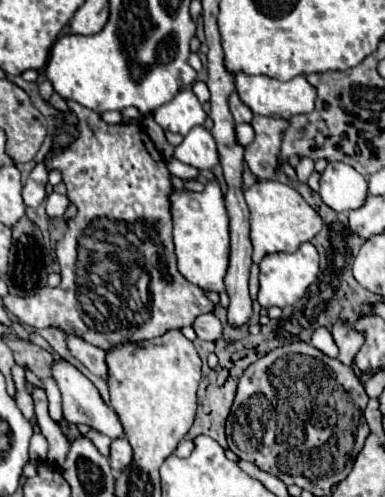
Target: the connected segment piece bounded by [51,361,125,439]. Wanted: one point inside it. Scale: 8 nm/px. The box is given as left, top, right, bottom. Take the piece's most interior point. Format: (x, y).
(82, 403)

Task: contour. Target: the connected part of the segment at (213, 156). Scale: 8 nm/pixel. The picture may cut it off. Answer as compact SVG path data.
M193 127L189 135L175 147L173 157L197 169L213 169L219 163L215 139L205 127Z

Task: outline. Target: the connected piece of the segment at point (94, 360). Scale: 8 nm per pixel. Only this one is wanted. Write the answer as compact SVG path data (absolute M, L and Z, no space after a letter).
M65 333L67 347L75 359L79 359L91 373L107 379L107 363L105 363L105 351L83 341L81 337L73 333Z

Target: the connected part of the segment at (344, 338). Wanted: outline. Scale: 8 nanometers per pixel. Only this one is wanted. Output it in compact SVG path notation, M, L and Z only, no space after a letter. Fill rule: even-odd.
M341 321L341 325L333 325L331 329L333 339L339 347L339 359L345 365L351 365L355 353L359 351L359 347L365 343L365 335L361 331L355 331L351 323Z

